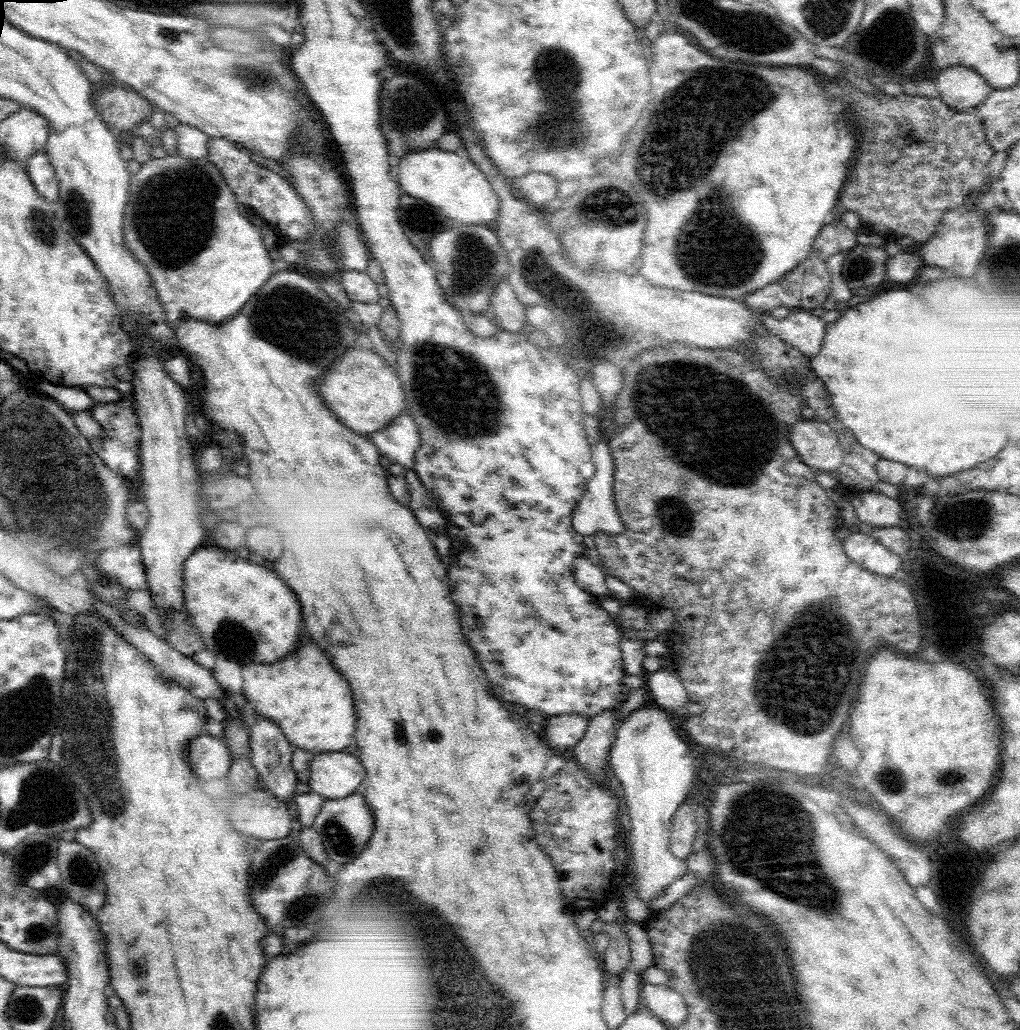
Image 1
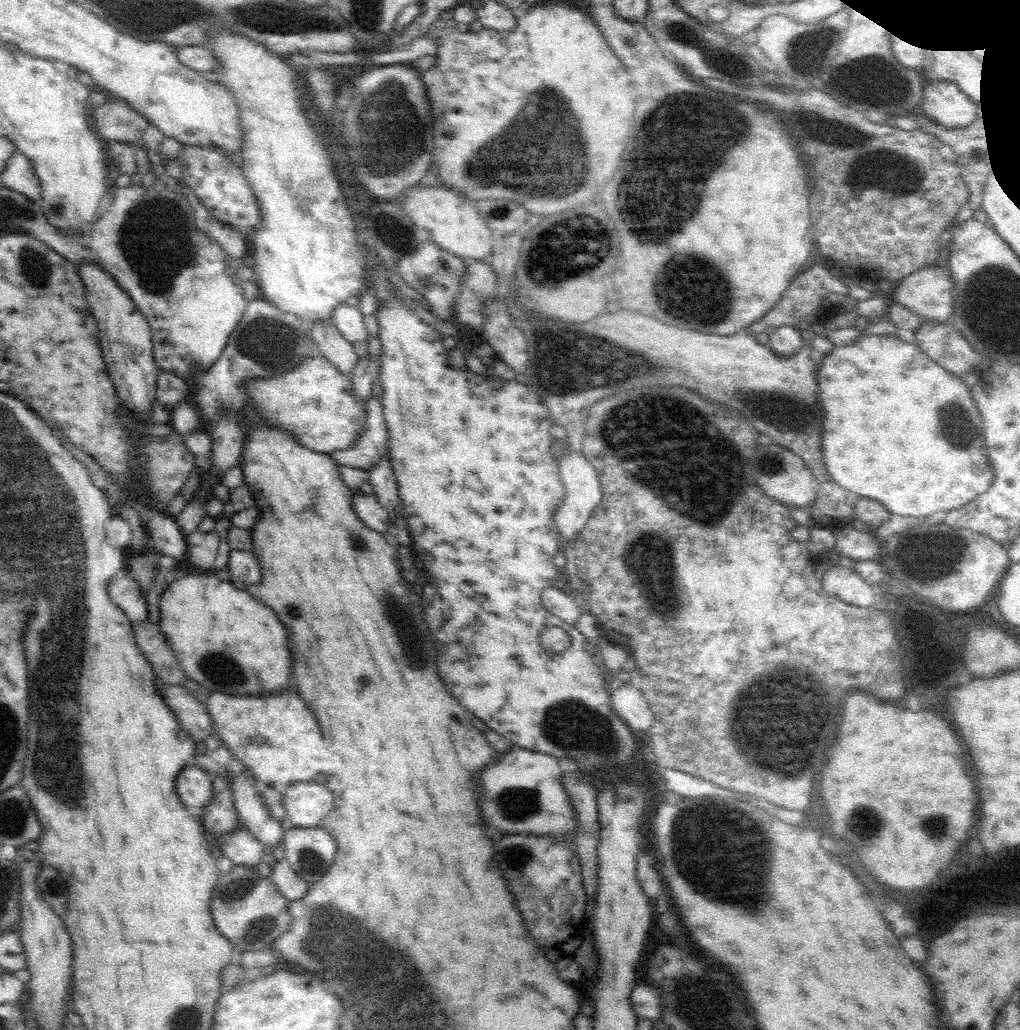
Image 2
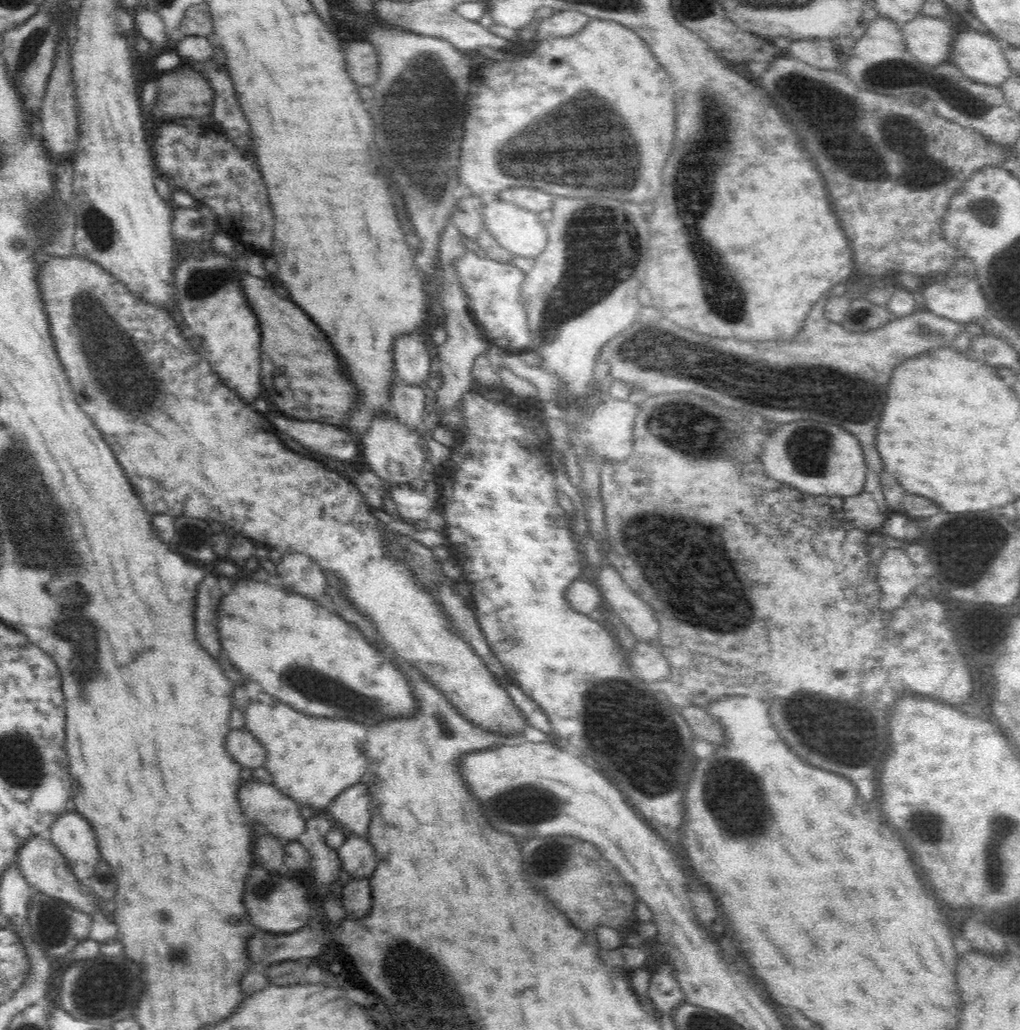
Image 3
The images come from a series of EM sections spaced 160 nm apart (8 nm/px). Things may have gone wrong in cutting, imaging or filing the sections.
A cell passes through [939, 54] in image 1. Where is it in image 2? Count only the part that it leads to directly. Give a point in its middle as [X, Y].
[944, 60]

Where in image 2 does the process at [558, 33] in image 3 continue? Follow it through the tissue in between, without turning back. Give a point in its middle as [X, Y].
[495, 16]

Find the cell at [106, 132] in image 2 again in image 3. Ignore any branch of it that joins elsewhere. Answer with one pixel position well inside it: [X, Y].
[183, 94]

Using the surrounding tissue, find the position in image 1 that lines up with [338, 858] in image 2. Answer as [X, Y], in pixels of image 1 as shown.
[368, 841]

